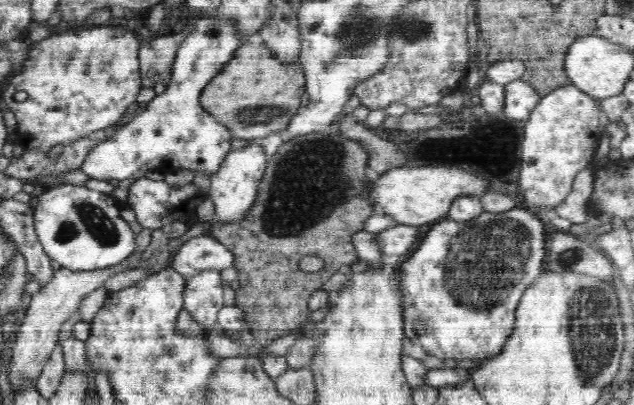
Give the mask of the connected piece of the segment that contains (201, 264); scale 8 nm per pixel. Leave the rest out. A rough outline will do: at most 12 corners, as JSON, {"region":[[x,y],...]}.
{"region":[[211,234],[176,249],[170,266],[184,278],[232,267],[235,257]]}

